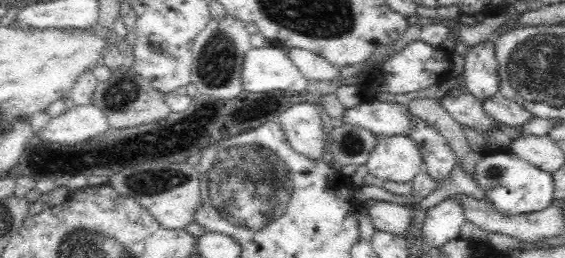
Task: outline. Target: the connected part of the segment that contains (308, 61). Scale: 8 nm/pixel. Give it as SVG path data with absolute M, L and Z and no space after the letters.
M277 45L278 49L284 50L288 58L292 59L295 67L309 80L318 81L341 81L345 82L341 77L341 69L334 67L330 61L326 61L317 54L312 54L308 50L300 50L295 48Z

